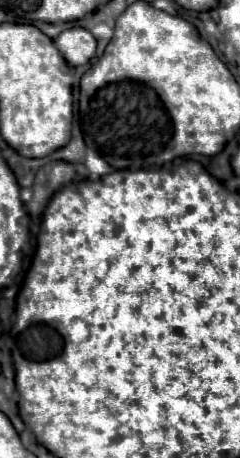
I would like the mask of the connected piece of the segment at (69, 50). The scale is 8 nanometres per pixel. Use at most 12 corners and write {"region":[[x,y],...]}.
{"region":[[81,26],[63,30],[55,46],[69,66],[87,64],[97,42]]}

